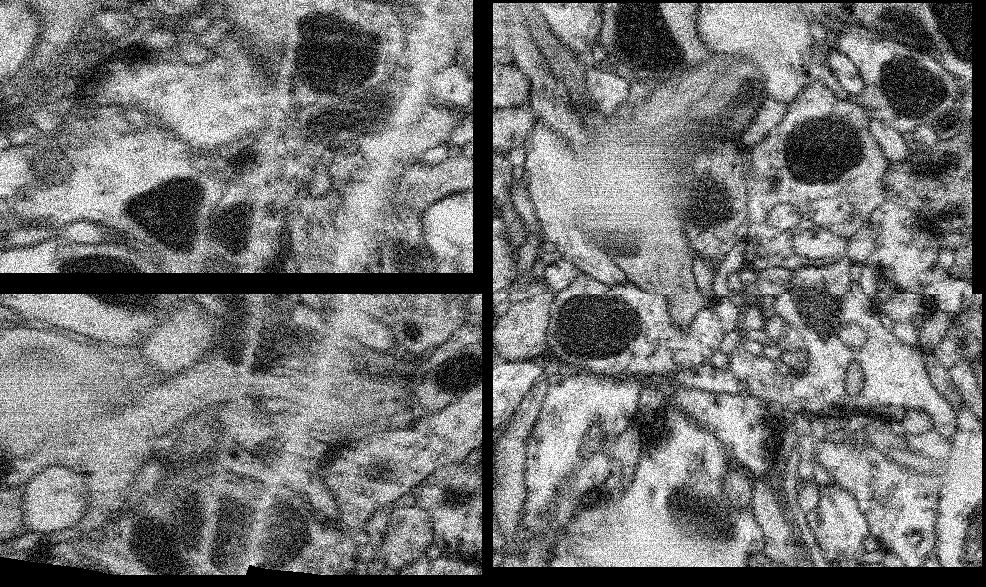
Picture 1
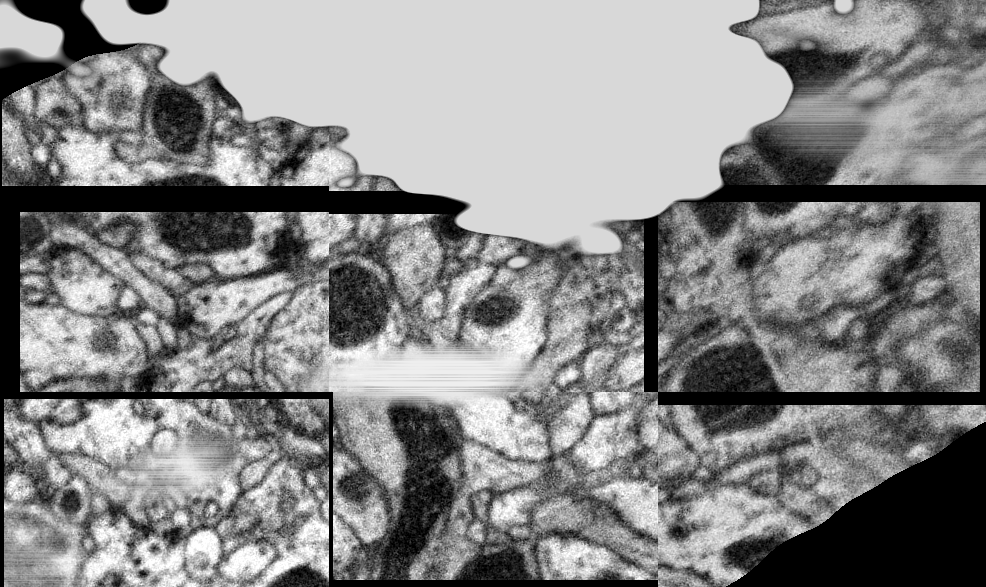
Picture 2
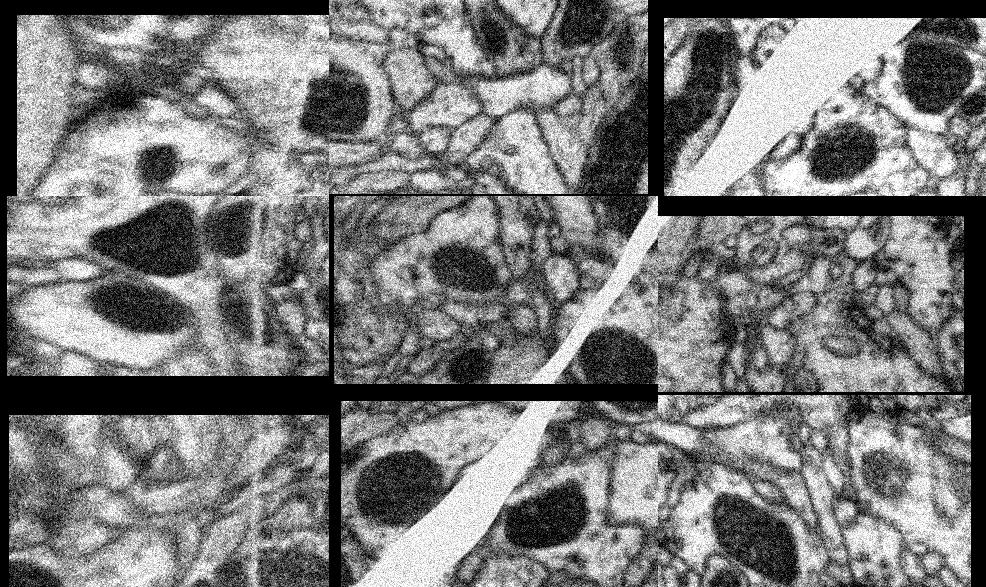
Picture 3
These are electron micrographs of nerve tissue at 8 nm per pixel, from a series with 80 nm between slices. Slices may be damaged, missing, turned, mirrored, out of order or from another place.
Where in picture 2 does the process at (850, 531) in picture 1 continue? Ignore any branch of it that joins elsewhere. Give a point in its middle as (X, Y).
(83, 288)

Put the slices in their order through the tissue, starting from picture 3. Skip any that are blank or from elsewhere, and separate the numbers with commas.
3, 2, 1

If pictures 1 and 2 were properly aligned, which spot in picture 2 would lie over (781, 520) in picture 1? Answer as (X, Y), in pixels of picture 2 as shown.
(143, 272)

